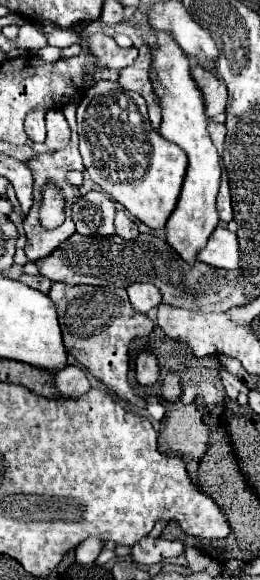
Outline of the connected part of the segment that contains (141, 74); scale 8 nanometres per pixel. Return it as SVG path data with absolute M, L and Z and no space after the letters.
M144 45L144 47L140 47L140 55L134 61L134 65L128 65L126 69L120 71L118 83L124 89L136 91L136 93L140 93L146 99L152 127L158 131L158 125L160 125L160 109L158 109L158 101L156 101L152 83L148 79L148 69L150 69L150 49Z

